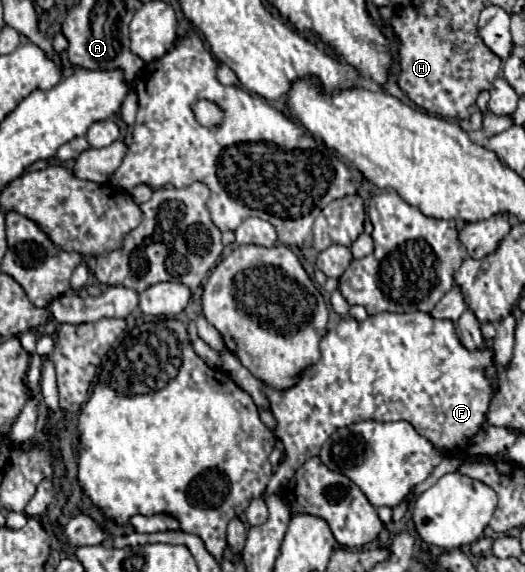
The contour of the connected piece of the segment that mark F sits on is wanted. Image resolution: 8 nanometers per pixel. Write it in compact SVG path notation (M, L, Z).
M382 312L358 322L350 316L342 318L336 328L328 330L320 340L322 358L310 364L298 374L298 382L292 388L276 390L262 384L262 392L268 398L270 410L276 418L274 434L282 442L286 460L280 464L272 482L288 484L294 472L312 456L320 454L322 444L342 426L350 426L358 420L406 420L414 430L428 438L436 448L456 452L464 438L474 436L486 422L488 404L492 398L492 380L484 378L484 368L490 364L490 350L470 352L462 346L450 320L436 320L424 312L394 314Z

